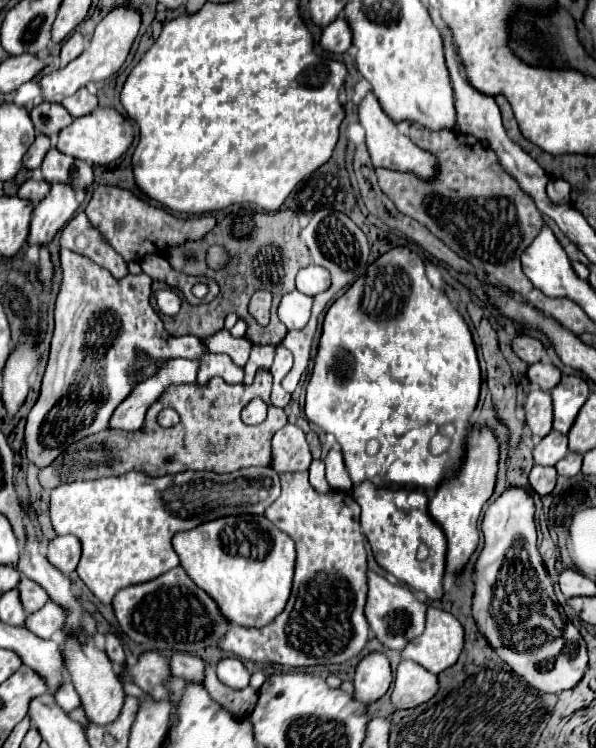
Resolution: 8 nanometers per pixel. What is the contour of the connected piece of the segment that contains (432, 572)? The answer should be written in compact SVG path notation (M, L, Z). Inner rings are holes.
M362 482L358 488L352 488L352 498L362 508L362 530L372 546L376 562L390 574L394 574L400 582L408 584L410 588L426 592L428 598L438 600L442 598L442 576L446 564L446 538L438 524L428 514L428 496L420 490L406 490L406 488L390 488L390 486L376 486L372 482ZM426 542L430 554L426 560L418 560L416 552L418 546Z

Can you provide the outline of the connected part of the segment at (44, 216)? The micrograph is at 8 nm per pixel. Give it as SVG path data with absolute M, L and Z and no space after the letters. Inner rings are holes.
M52 184L46 198L38 202L30 224L30 244L50 244L64 224L76 214L80 202L70 184Z

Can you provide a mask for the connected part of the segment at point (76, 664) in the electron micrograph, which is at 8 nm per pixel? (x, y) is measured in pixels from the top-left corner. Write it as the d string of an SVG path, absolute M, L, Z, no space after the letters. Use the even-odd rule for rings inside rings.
M68 634L62 640L62 644L64 644L64 656L68 660L68 674L70 674L70 680L82 700L82 708L86 710L86 718L98 726L112 724L122 712L126 694L122 690L120 680L116 678L116 674L112 670L112 662L108 662L108 658L106 658L106 652L98 650L94 646L94 640L88 640L88 644L80 646L78 640Z

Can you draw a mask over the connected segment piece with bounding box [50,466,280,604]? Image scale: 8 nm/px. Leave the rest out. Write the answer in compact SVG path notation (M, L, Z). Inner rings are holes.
M268 466L230 474L186 470L156 478L128 472L54 488L50 492L50 522L58 536L72 534L82 542L82 560L76 572L102 604L110 604L120 588L154 580L180 564L170 542L176 532L192 530L220 516L262 514L278 496L278 472Z

